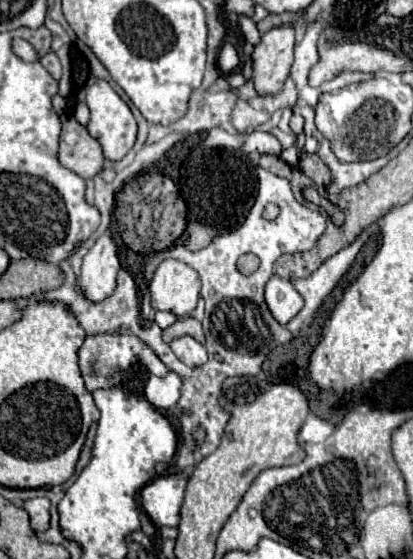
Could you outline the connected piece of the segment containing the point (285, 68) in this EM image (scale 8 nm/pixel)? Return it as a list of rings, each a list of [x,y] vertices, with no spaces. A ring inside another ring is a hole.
[[[282,24],[262,34],[252,54],[258,94],[276,94],[282,90],[294,60],[294,42],[294,24]]]

